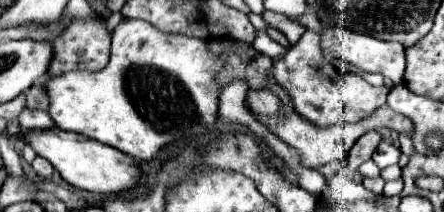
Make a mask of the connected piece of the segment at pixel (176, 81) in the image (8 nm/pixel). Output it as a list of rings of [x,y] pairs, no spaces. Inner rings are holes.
[[[124,17],[112,33],[110,63],[102,71],[68,71],[64,75],[46,75],[44,89],[50,99],[48,115],[56,127],[88,135],[104,145],[110,145],[136,159],[156,159],[158,151],[176,139],[202,135],[212,129],[218,113],[218,89],[212,83],[220,71],[220,57],[206,49],[206,41],[168,35],[158,31],[148,21]]]

